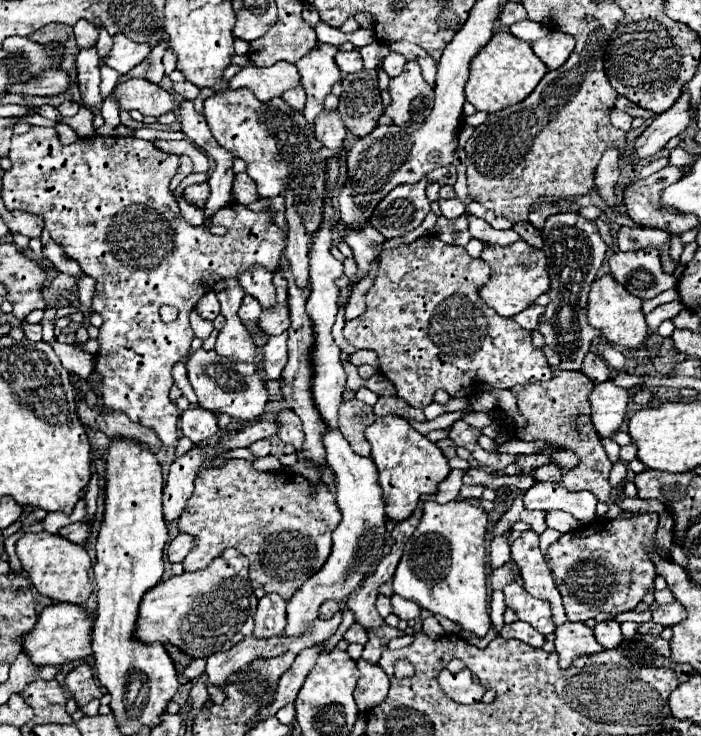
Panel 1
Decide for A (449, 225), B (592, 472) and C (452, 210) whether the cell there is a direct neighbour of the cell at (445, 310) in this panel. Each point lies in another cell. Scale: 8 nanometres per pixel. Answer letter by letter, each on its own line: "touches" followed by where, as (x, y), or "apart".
A: touches (445, 242)
B: touches (534, 382)
C: apart

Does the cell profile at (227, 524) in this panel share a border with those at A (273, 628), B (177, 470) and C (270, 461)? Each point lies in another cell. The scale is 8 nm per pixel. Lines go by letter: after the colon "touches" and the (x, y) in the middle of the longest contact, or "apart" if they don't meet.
A: touches (275, 593)
B: touches (192, 493)
C: touches (263, 471)

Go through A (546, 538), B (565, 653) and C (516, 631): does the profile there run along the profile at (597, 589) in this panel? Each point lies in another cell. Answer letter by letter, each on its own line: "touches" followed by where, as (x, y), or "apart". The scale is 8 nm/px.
A: touches (551, 544)
B: touches (576, 621)
C: apart

